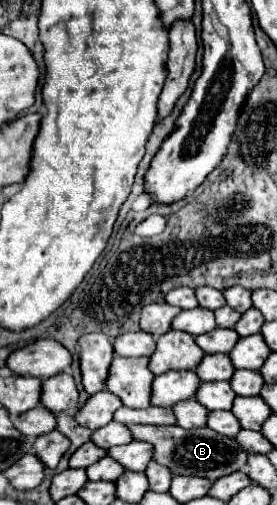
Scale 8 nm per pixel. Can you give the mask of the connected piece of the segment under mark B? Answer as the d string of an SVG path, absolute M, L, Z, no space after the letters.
M130 424L128 430L132 432L134 440L142 440L154 446L152 458L166 466L172 476L202 476L214 482L224 474L232 474L236 470L244 470L244 462L248 454L236 446L234 438L216 434L208 428L192 428L184 430L180 426L144 426L144 424Z

